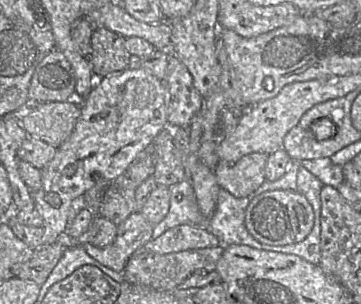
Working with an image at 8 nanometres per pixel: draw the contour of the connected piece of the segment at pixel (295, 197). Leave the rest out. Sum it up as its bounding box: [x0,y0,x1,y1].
[245,190,315,245]

